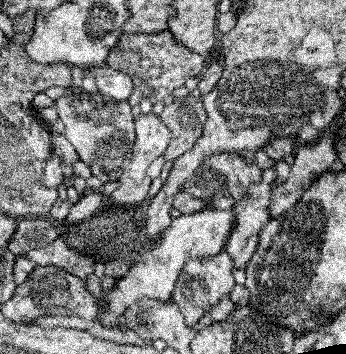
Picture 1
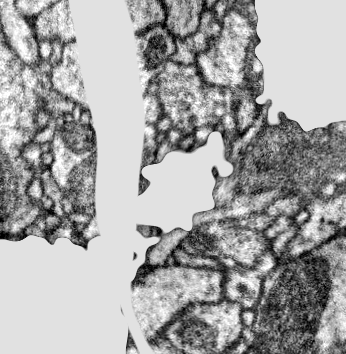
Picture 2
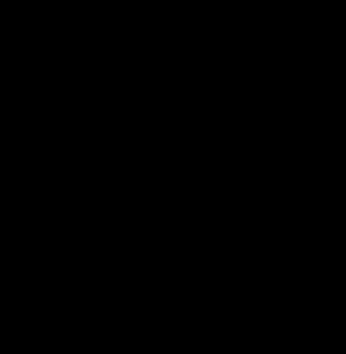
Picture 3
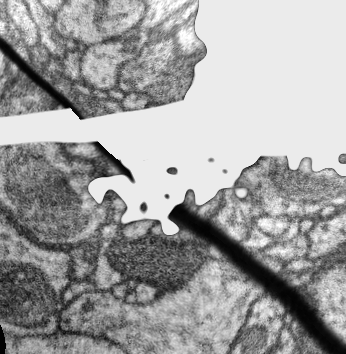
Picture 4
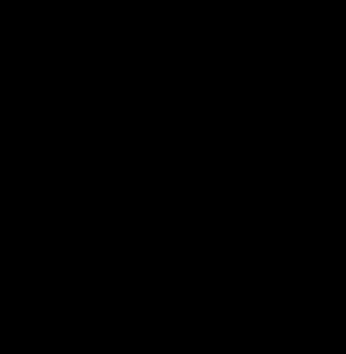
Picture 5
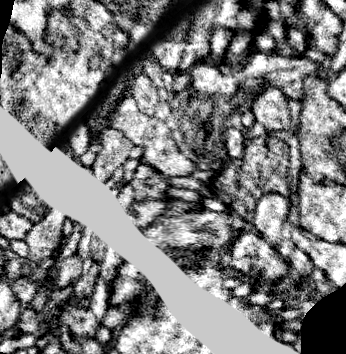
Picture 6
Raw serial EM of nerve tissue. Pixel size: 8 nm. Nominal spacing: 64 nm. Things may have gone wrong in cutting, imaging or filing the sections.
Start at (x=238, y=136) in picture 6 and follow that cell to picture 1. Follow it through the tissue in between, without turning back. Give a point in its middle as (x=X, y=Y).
(x=118, y=85)

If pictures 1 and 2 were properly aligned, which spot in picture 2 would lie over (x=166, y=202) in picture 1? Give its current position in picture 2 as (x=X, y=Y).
(x=165, y=250)

